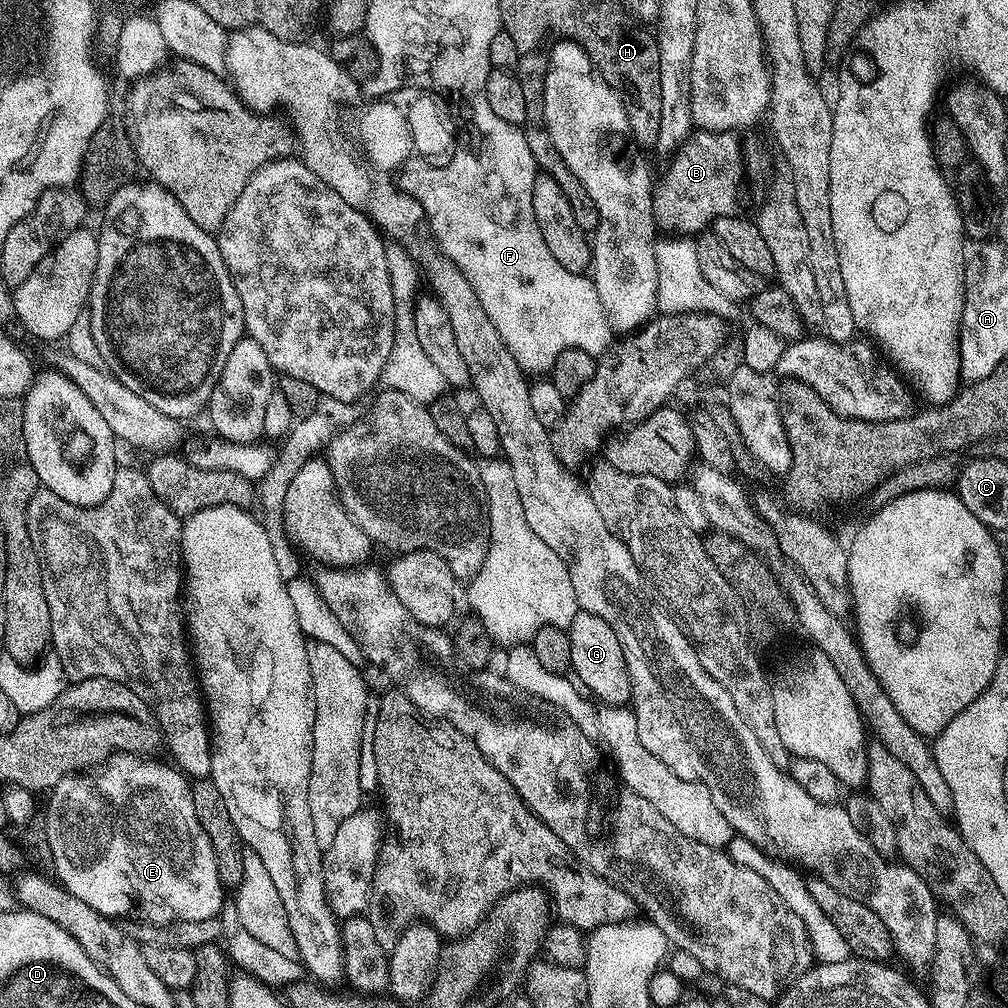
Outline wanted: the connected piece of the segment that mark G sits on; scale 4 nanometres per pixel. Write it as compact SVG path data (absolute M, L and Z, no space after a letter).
M577 611L574 622L566 630L570 638L571 671L597 696L604 706L624 706L632 699L632 679L622 654L622 642L618 634L605 620L592 612Z

